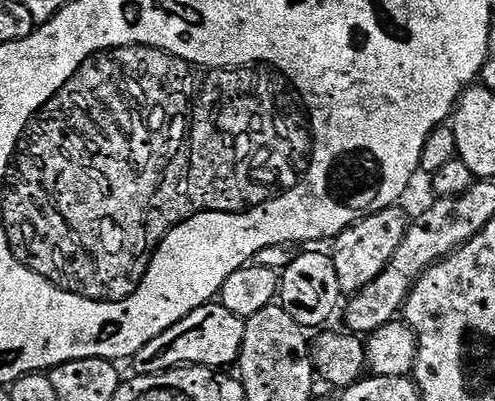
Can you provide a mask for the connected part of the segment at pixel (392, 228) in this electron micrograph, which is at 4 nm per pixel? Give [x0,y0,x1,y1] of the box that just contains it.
[333,208,409,295]

